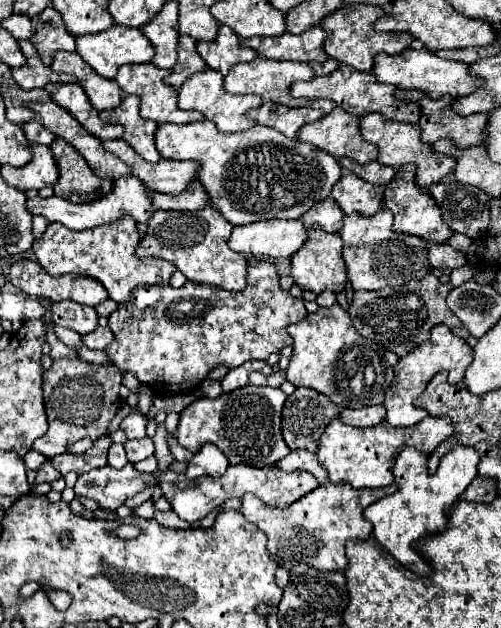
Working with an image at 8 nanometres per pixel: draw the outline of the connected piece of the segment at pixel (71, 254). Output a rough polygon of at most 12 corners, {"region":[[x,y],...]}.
{"region":[[131,216],[91,230],[49,224],[33,242],[53,276],[97,278],[109,298],[169,284],[173,264],[137,258]]}

